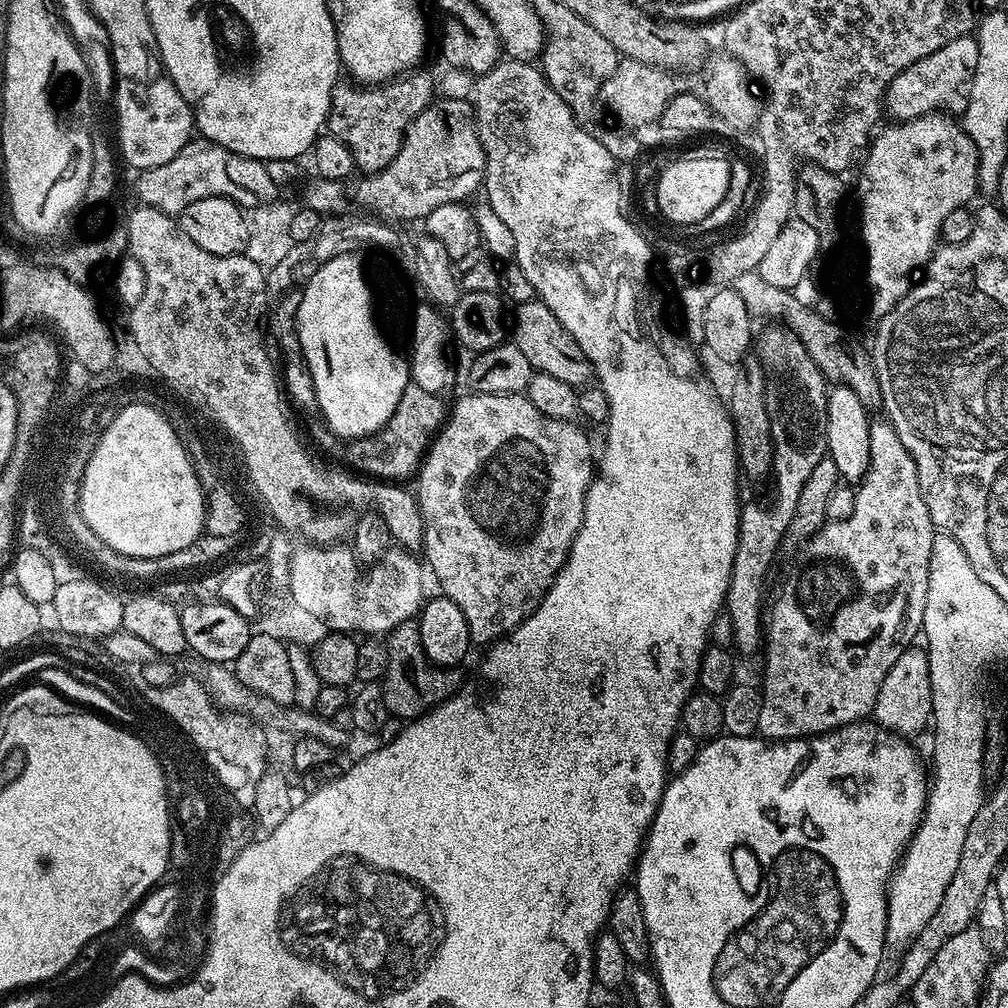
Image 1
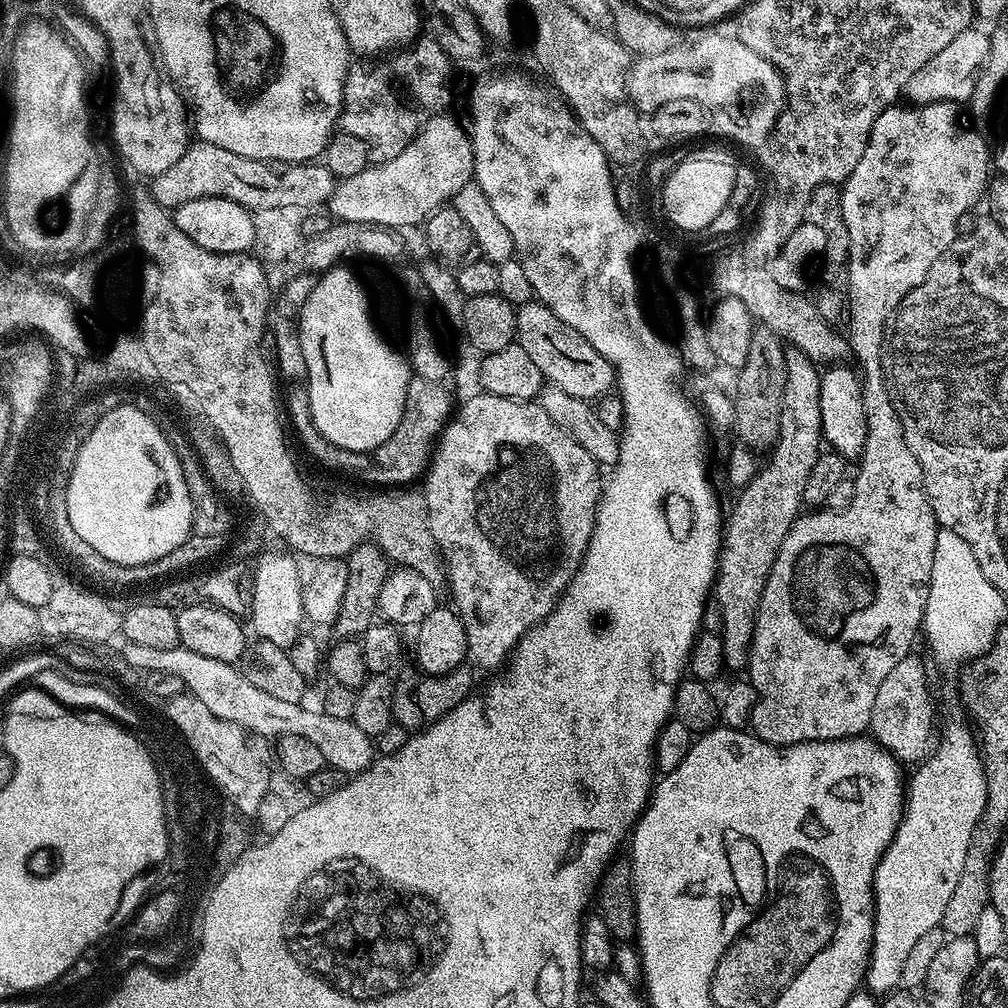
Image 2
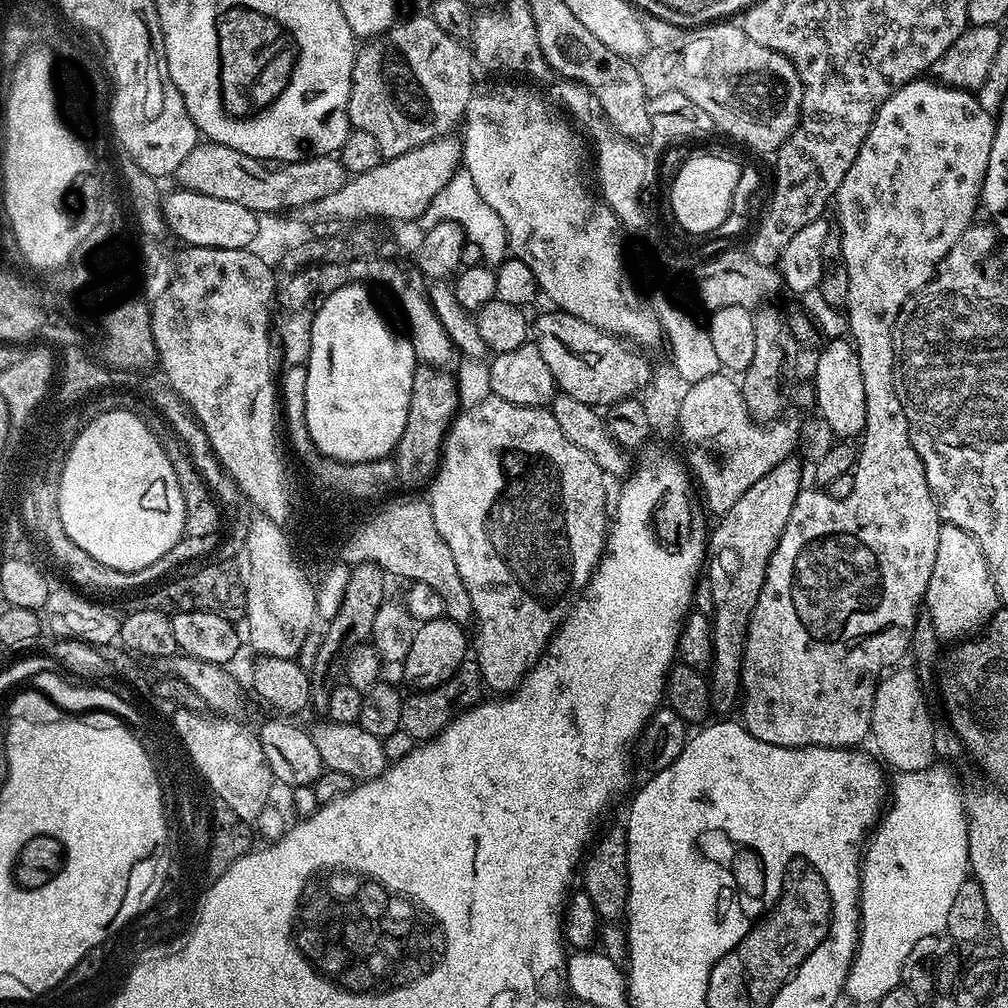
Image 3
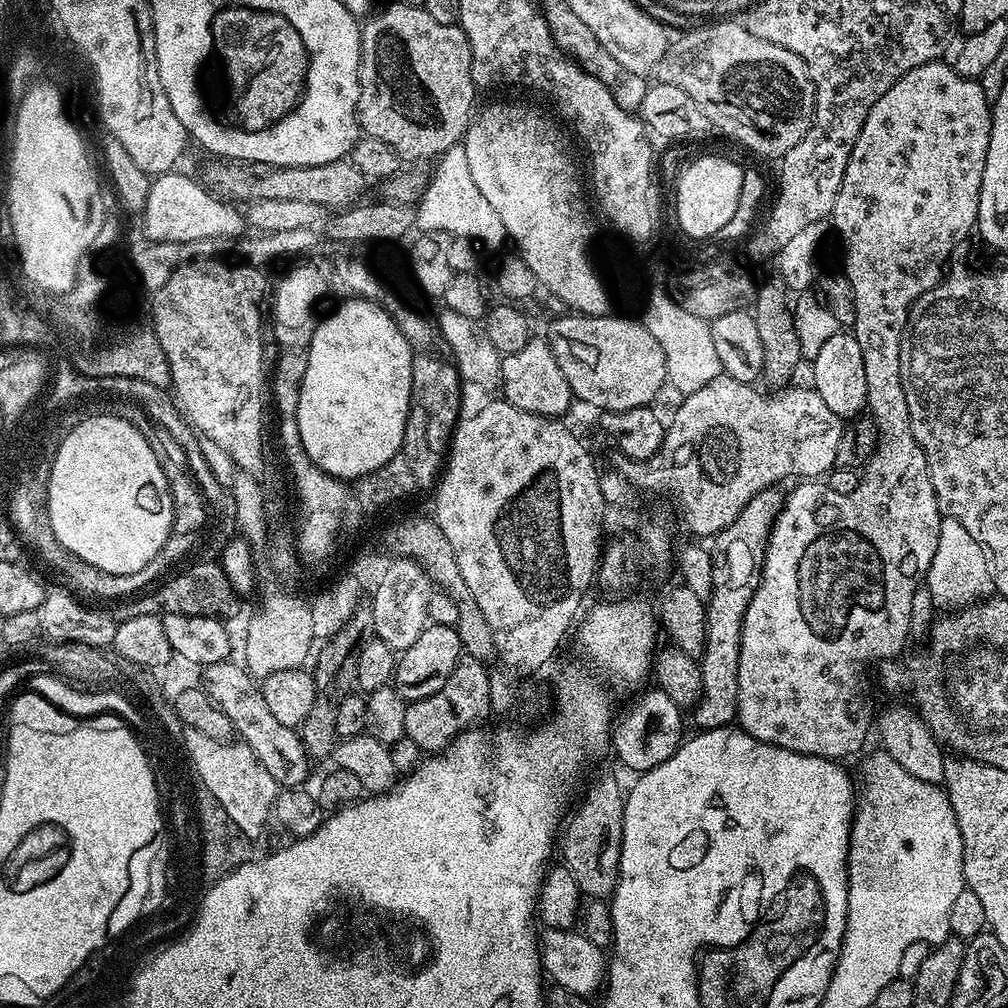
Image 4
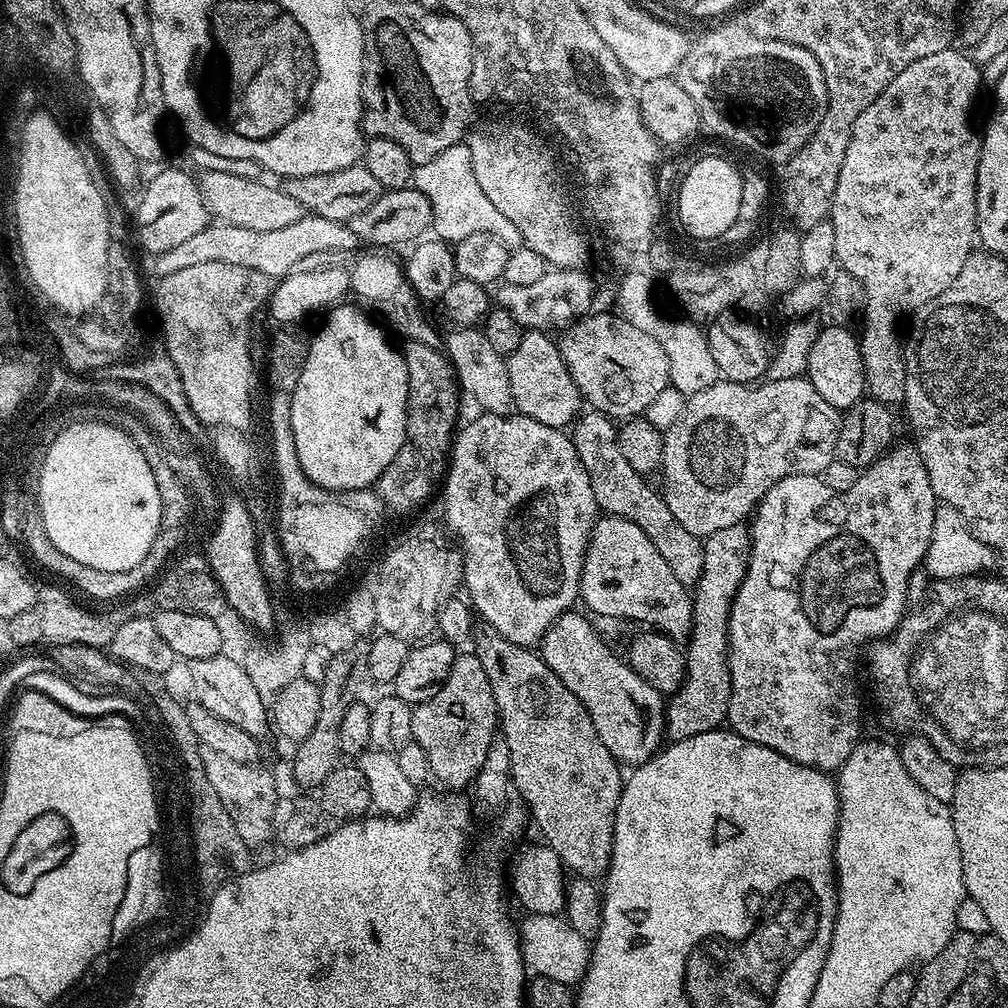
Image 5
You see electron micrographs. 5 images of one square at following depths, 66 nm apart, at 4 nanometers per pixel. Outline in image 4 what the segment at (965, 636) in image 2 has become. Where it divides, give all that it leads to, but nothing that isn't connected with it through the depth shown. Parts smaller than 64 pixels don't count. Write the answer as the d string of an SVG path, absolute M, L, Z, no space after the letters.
M944 516L940 521L938 550L934 550L934 562L930 562L926 585L930 594L933 595L933 602L936 606L942 606L942 604L960 604L956 606L964 606L969 602L979 602L985 599L993 591L992 570L987 551L976 541L974 534L970 534L970 530L966 530L966 526L962 526L962 522L958 522L952 516Z

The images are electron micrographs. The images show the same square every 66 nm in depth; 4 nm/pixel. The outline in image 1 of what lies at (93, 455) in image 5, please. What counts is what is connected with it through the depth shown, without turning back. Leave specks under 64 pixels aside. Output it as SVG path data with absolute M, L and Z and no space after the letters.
M143 402L124 404L120 420L110 422L112 429L99 433L96 461L90 462L80 484L80 516L103 547L135 559L152 560L182 550L184 544L205 535L204 495L192 460L174 428L159 407Z

